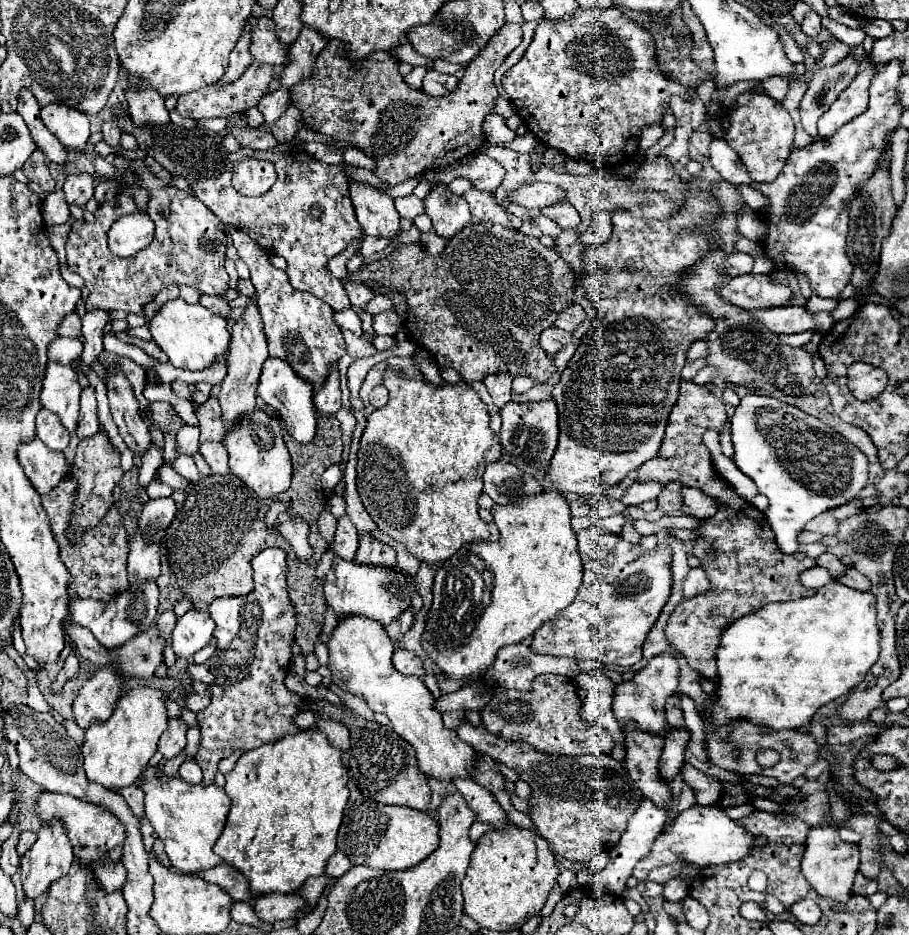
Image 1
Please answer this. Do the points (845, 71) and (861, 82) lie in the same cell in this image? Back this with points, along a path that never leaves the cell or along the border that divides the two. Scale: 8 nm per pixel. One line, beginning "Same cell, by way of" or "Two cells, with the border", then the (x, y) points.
Two cells, with the border (818, 138), (818, 120), (837, 100), (837, 97), (846, 90), (859, 72)

